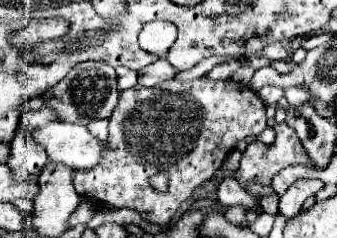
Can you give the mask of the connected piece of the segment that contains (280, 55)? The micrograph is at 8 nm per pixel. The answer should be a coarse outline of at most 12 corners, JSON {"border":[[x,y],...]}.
{"border":[[280,43],[264,47],[264,57],[280,61],[288,53]]}

